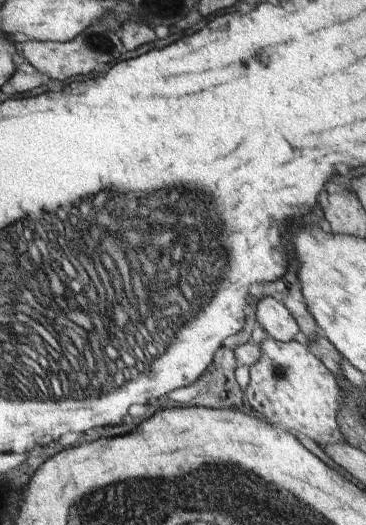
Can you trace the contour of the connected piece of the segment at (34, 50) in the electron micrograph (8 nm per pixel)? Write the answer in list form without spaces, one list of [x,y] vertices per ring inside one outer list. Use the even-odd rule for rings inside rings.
[[[83,35],[75,37],[72,41],[64,43],[53,41],[36,41],[30,40],[25,43],[16,43],[17,51],[20,51],[20,59],[31,63],[37,71],[41,71],[47,79],[66,80],[77,75],[87,75],[91,73],[91,69],[95,69],[101,63],[113,63],[117,59],[121,59],[125,55],[125,47],[121,45],[119,39],[113,37],[113,51],[93,51],[91,47],[87,47]],[[73,69],[87,69],[87,71],[73,71]]]

